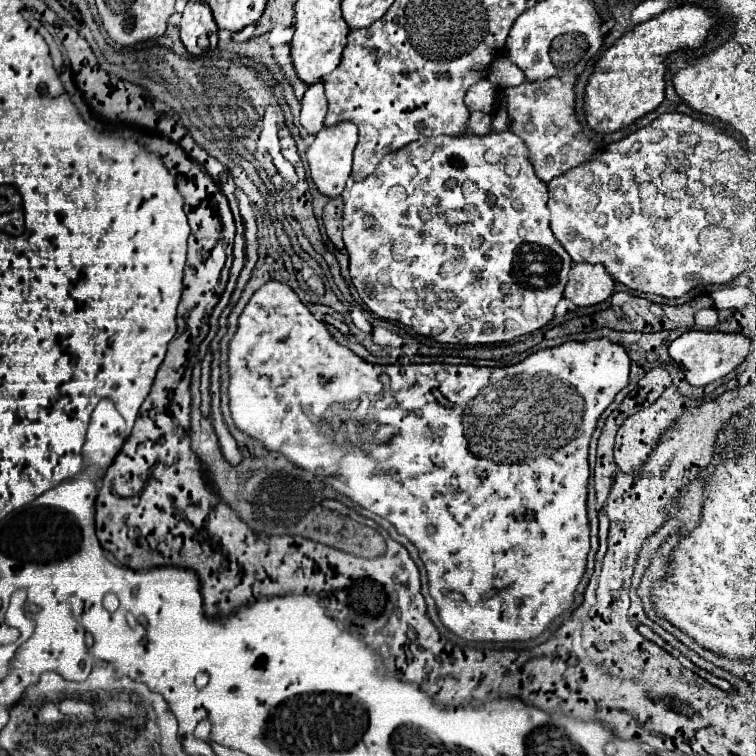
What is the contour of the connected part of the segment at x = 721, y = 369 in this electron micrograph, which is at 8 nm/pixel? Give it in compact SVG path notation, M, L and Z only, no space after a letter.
M688 330L676 338L670 348L670 358L684 372L690 386L706 386L728 372L732 372L750 352L750 340L736 332L714 332L714 330Z

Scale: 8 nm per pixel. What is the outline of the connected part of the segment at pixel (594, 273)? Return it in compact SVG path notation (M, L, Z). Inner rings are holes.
M572 264L564 298L572 300L576 306L592 306L604 302L612 294L612 288L614 280L602 264Z

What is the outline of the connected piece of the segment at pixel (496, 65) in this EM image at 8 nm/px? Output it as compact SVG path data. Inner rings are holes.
M497 56L494 62L489 67L488 80L494 86L507 88L519 85L526 80L522 72L518 72L518 68L508 60L505 56Z

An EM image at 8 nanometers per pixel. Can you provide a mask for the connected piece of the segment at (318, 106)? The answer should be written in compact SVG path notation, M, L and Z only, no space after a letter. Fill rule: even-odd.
M322 82L312 84L304 98L302 98L302 114L300 114L300 124L306 132L318 134L324 126L324 116L326 116L326 96Z

